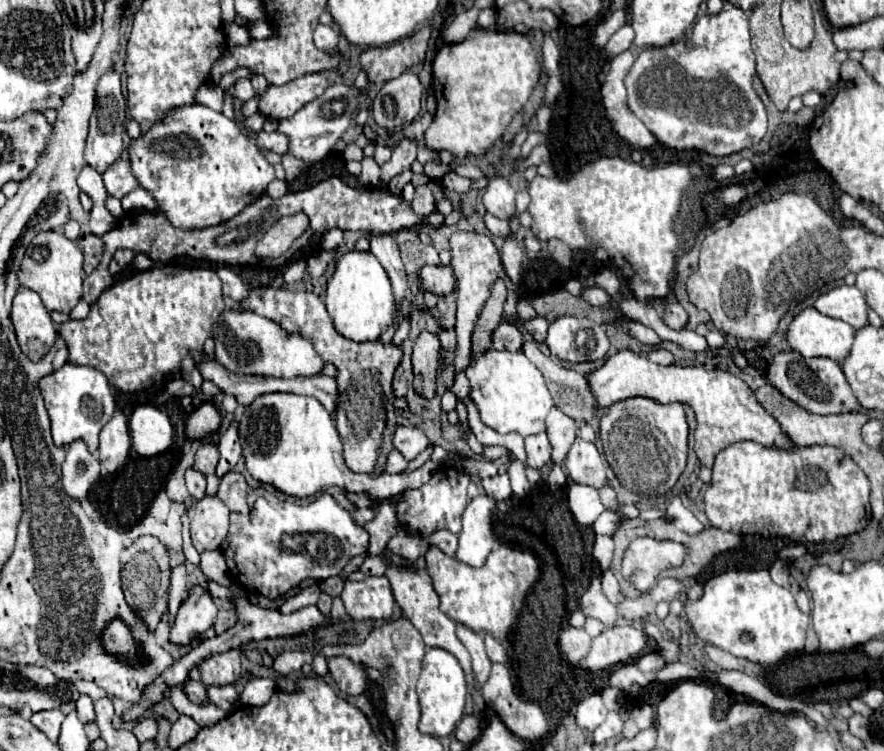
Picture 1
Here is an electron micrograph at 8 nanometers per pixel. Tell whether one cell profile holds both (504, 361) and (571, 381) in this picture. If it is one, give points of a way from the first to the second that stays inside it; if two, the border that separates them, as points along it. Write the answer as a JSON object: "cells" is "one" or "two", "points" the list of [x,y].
{"cells":"two","points":[[521,351],[525,353],[525,356],[544,376],[547,388],[554,402],[554,407]]}

